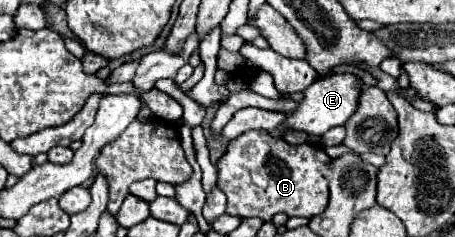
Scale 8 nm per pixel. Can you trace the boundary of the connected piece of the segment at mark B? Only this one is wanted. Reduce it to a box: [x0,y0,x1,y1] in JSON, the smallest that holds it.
[216,129,330,221]

